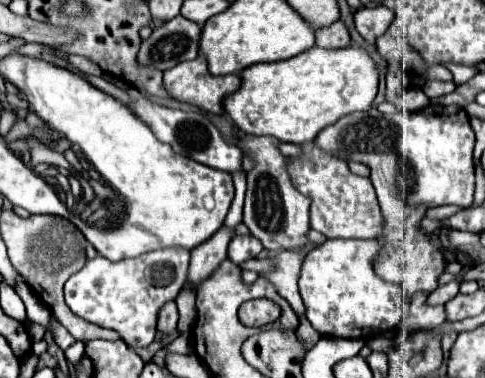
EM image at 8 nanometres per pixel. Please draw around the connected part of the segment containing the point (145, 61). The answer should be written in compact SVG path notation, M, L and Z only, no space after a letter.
M176 16L152 30L152 34L142 40L138 50L138 64L152 66L158 70L170 70L184 60L194 60L198 56L200 26Z

